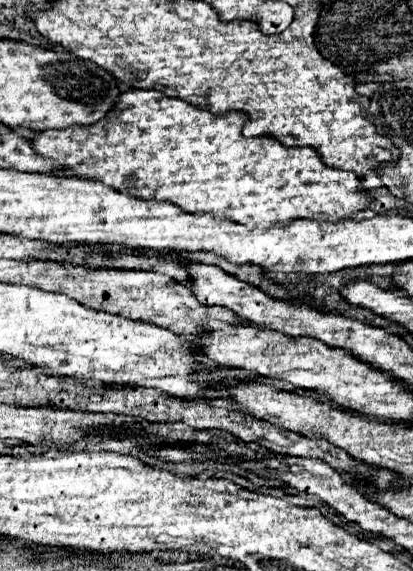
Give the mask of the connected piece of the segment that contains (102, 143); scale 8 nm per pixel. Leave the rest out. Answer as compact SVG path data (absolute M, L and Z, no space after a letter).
M128 90L120 96L120 106L116 106L116 110L112 110L112 114L108 114L108 118L104 118L104 122L98 122L96 126L70 126L68 130L48 130L48 132L40 132L34 136L32 144L34 150L40 156L48 156L52 162L56 162L58 166L70 168L78 178L90 178L90 180L100 180L120 192L138 196L138 198L154 198L154 200L168 200L178 204L182 210L188 212L206 212L212 214L216 218L222 220L232 220L232 222L240 222L240 224L248 224L248 226L268 226L272 222L290 222L292 218L312 218L312 220L328 220L328 222L340 222L344 218L350 218L352 214L358 214L360 210L370 208L370 204L374 202L372 194L368 190L364 190L360 184L362 180L354 174L354 172L344 172L338 168L330 168L322 162L320 154L310 148L310 146L284 146L280 144L276 138L272 136L258 136L258 138L244 138L242 136L242 128L248 122L248 114L246 112L238 112L232 110L228 114L210 114L210 110L204 110L200 106L188 104L186 100L180 98L170 98L164 92L158 90Z

